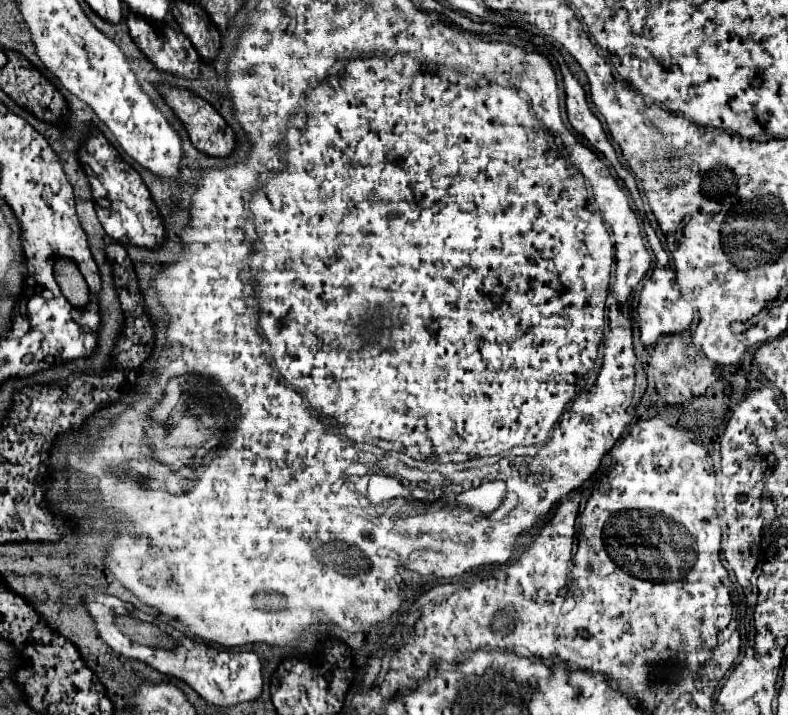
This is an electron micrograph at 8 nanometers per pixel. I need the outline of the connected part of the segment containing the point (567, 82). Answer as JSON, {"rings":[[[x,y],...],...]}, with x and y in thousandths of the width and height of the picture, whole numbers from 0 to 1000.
{"rings":[[[717,90],[711,91],[711,99],[714,108],[714,117],[718,131],[718,154],[722,171],[725,176],[758,210],[763,213],[773,227],[775,232],[783,238],[786,249],[791,249],[793,260],[808,260],[806,249],[801,241],[796,241],[783,215],[780,215],[780,207],[775,204],[775,199],[770,196],[770,187],[765,185],[765,176],[763,171],[758,168],[758,162],[750,157],[747,145],[745,145],[745,131],[739,119],[727,109],[727,103],[723,101]]]}

